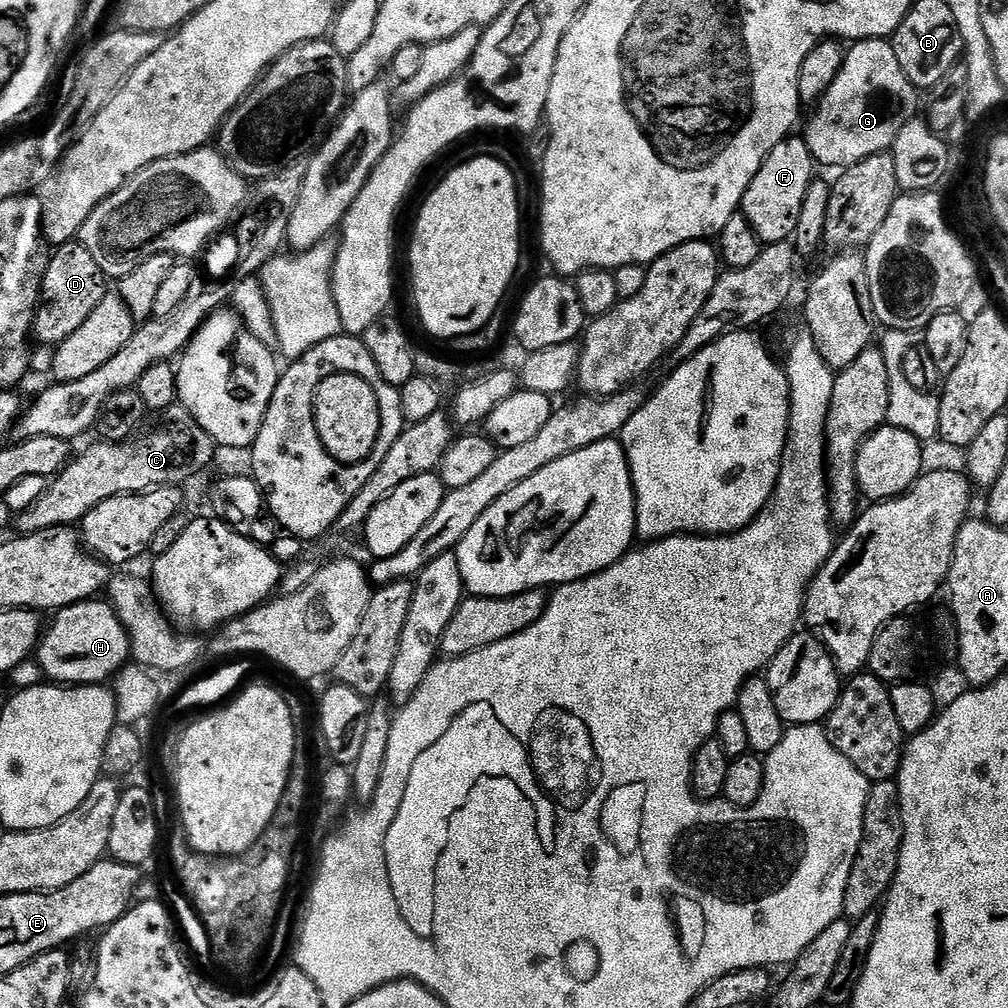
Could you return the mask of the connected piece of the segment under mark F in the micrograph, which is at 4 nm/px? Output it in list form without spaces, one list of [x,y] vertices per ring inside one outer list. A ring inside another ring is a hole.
[[[793,134],[770,150],[758,174],[754,174],[750,186],[746,186],[746,194],[740,203],[746,222],[754,226],[754,234],[758,234],[761,244],[765,246],[783,244],[793,239],[806,192],[814,179],[814,161],[808,149],[808,141],[801,137],[799,140],[798,136]]]

